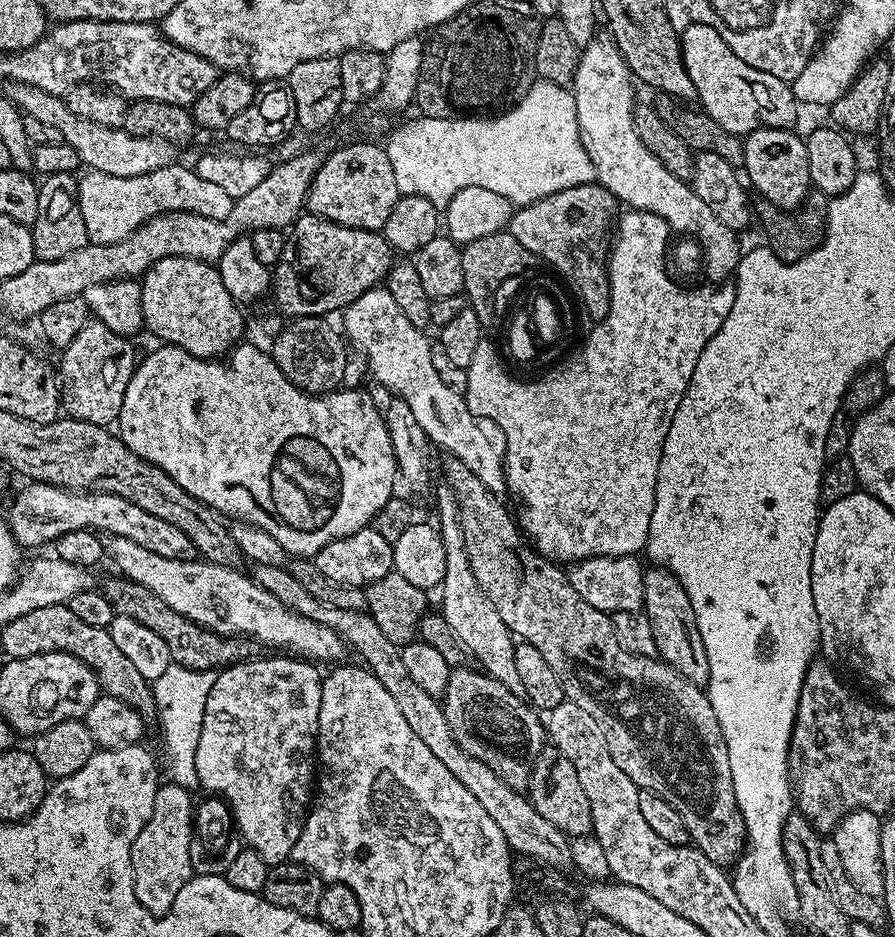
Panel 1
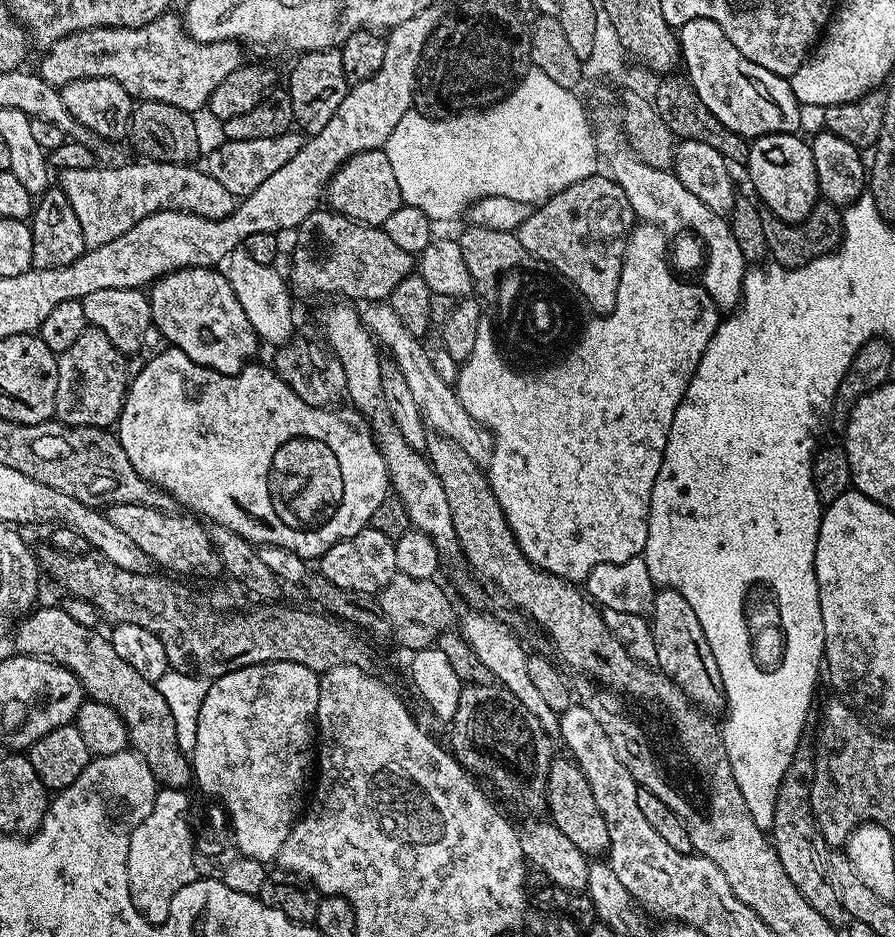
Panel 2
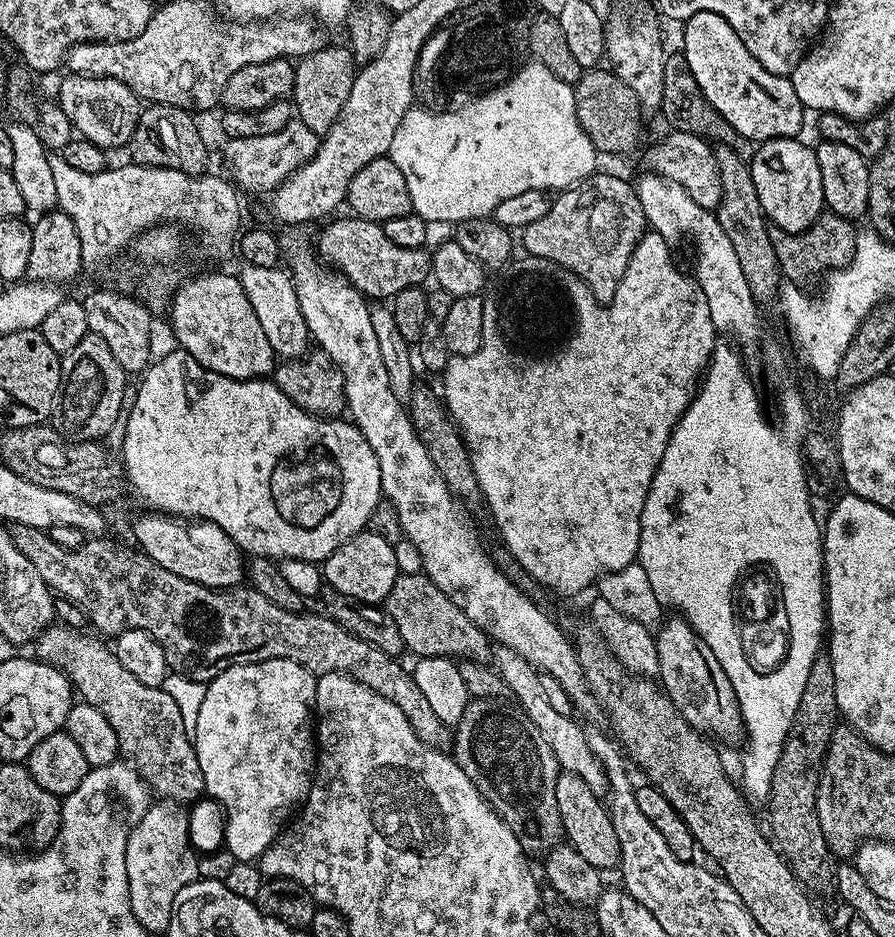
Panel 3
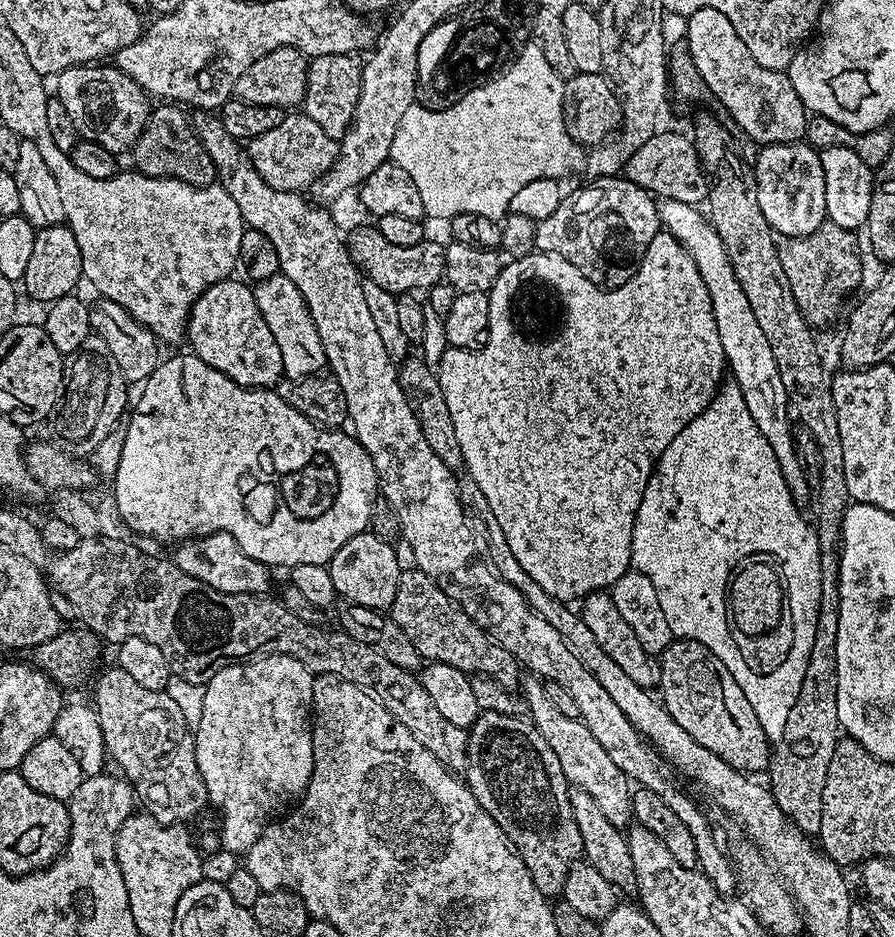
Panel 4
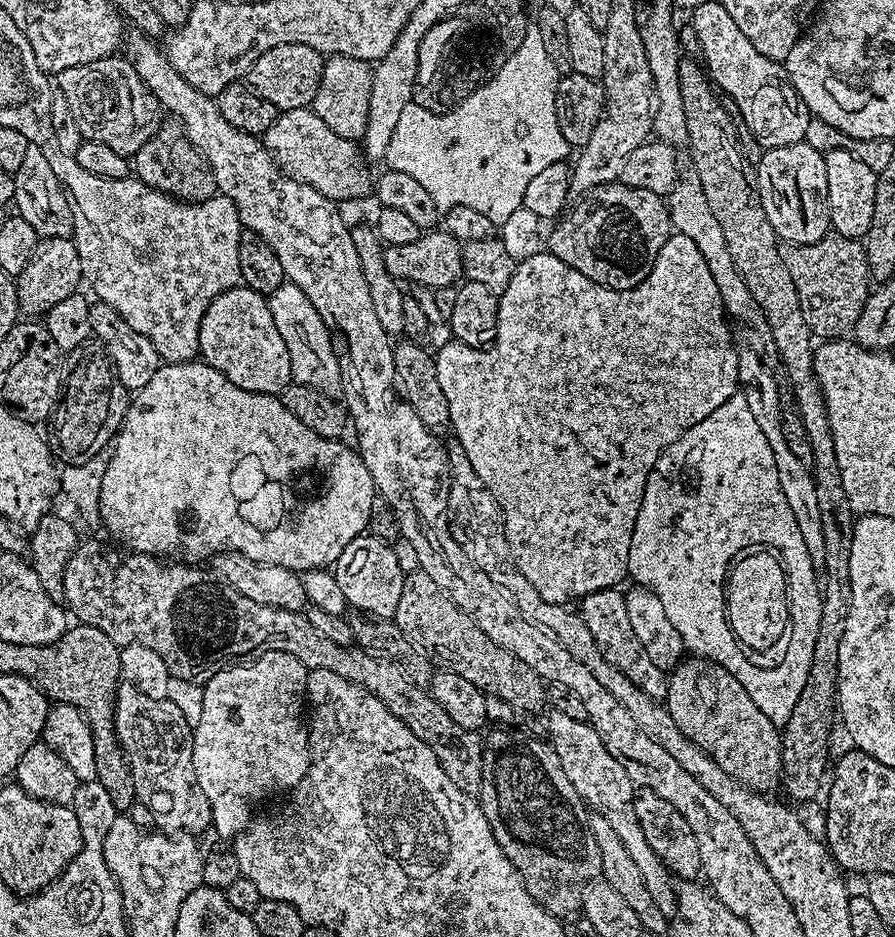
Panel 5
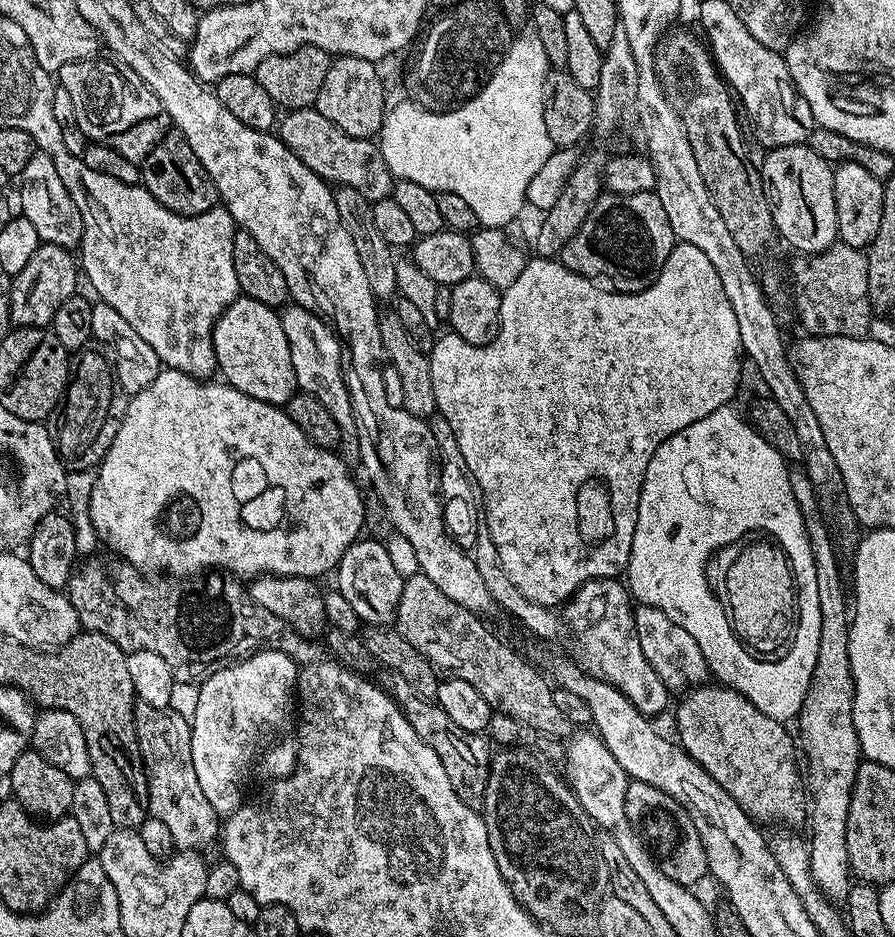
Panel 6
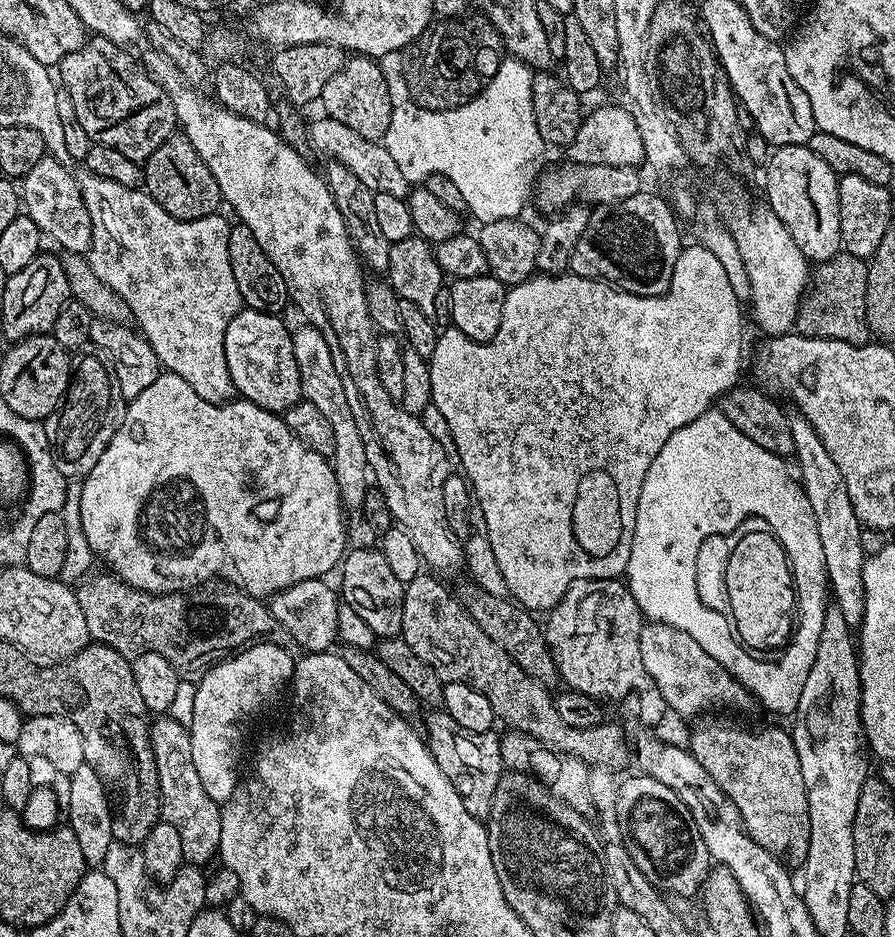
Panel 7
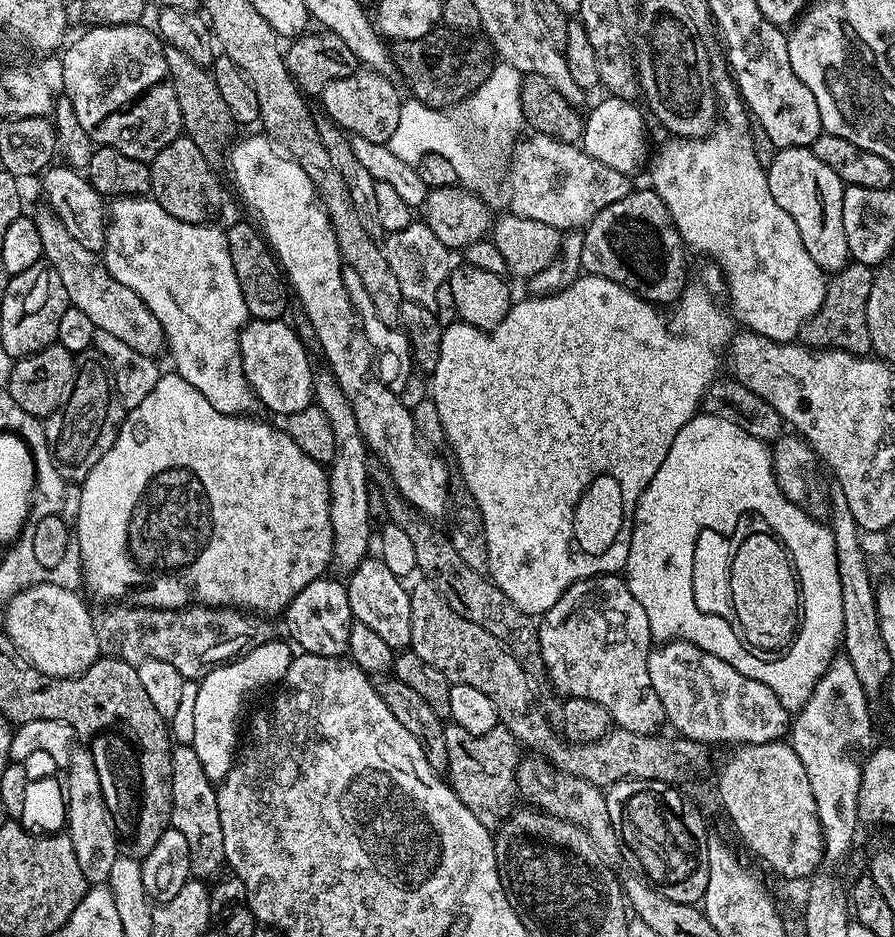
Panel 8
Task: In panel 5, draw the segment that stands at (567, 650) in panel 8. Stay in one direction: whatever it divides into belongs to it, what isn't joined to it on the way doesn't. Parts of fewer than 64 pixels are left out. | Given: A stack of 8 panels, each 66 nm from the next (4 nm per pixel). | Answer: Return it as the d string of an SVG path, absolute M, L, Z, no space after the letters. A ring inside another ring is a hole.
M603 588L592 592L579 601L578 611L583 616L586 626L590 628L590 634L596 639L596 645L601 649L605 659L634 682L650 698L661 702L668 699L668 676L665 669L654 666L650 658L645 654L644 647L640 645L640 639L634 634L634 626L630 626L630 617L626 614L624 605L624 592L616 588Z

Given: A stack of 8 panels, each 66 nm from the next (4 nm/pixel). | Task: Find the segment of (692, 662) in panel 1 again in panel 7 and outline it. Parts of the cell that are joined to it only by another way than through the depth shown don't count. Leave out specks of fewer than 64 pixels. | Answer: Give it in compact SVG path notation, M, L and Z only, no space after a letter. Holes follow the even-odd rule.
M712 720L709 724L693 730L690 751L694 758L698 758L698 762L702 762L706 774L710 774L714 778L714 782L718 782L718 786L726 794L726 798L730 798L730 802L734 802L734 806L738 806L738 810L742 814L744 829L748 831L750 838L754 838L754 842L758 842L758 846L770 850L789 865L803 865L810 850L810 806L806 802L806 782L802 782L802 765L798 763L798 750L792 741L791 731L784 729L783 732L780 728L743 728L742 725L731 724L728 720Z

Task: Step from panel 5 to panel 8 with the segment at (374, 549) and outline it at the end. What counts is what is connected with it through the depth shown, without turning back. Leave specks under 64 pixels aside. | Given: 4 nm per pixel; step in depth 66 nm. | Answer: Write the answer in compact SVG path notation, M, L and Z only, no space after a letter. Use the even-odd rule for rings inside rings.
M365 558L347 577L346 587L355 623L370 626L394 650L411 649L410 591L403 579L396 577L381 559Z

